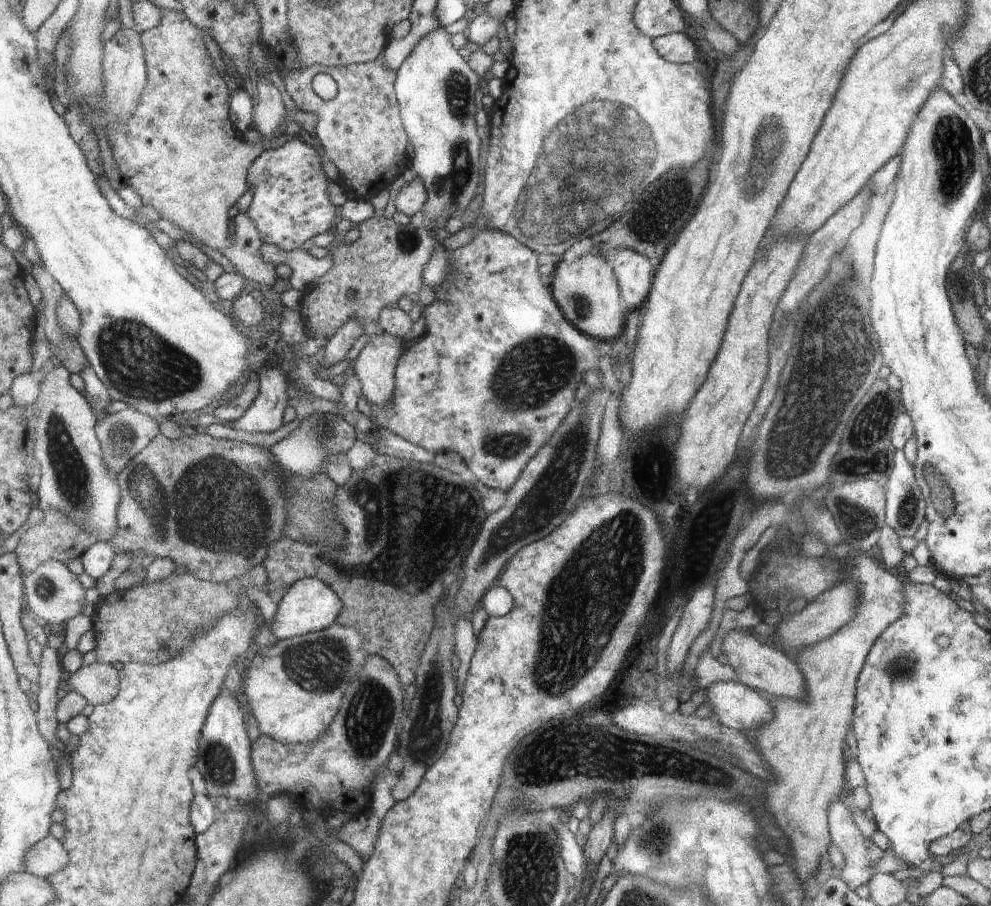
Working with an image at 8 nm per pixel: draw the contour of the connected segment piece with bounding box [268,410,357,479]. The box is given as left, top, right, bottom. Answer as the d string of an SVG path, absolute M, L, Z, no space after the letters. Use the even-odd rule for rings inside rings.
M319 410L304 417L299 423L298 429L268 449L273 454L273 458L284 469L311 479L313 474L323 471L326 457L329 454L345 454L356 440L352 425L347 423L347 421L334 420L334 418L330 418L330 414Z

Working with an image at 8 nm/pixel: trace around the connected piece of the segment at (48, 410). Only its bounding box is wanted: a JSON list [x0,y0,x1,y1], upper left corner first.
[37,368,123,543]

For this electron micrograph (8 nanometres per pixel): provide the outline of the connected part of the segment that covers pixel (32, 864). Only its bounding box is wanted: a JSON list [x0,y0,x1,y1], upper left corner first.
[27,836,70,879]

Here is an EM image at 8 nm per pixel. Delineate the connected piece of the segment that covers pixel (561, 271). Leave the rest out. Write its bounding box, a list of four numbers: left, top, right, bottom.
[551,253,626,342]

